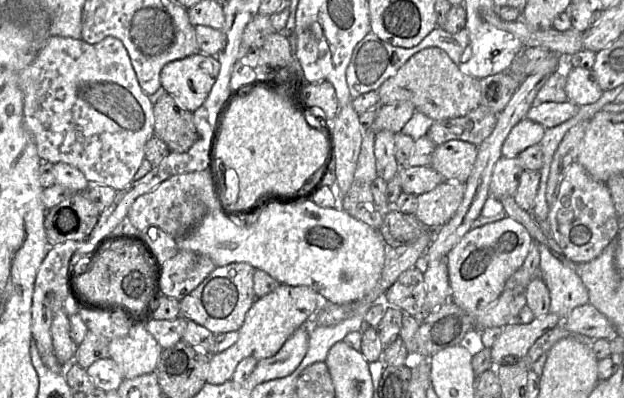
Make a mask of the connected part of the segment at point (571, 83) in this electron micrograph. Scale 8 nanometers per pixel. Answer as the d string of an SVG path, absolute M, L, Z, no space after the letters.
M566 67L565 92L568 101L577 106L594 103L603 93L592 70L580 67Z

